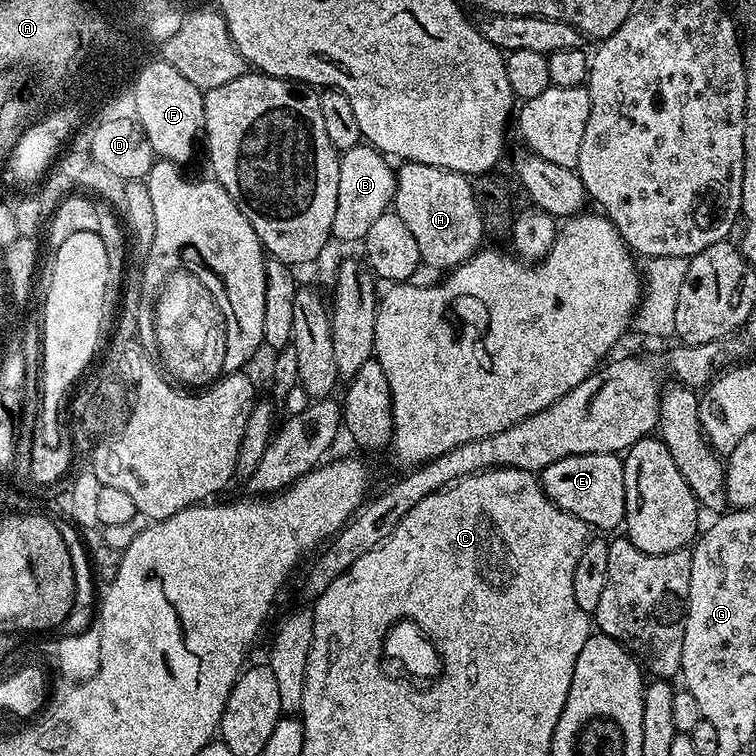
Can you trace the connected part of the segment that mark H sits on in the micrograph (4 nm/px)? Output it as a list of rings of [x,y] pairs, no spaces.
[[[404,162],[399,167],[395,169],[394,211],[398,218],[402,218],[402,222],[406,222],[410,234],[414,234],[421,261],[427,267],[429,264],[432,268],[451,270],[481,251],[486,239],[473,181],[461,172],[438,166]]]

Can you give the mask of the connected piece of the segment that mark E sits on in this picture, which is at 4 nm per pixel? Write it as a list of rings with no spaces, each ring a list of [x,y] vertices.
[[[615,452],[610,454],[574,454],[570,458],[562,458],[558,462],[550,462],[550,466],[546,466],[538,474],[538,479],[542,490],[546,494],[546,498],[550,498],[550,502],[554,506],[558,506],[562,510],[566,510],[566,514],[571,516],[577,516],[578,519],[587,524],[589,529],[596,530],[596,528],[601,528],[602,531],[608,532],[611,528],[619,529],[624,523],[624,515],[626,514],[626,482],[624,481],[624,461]]]

